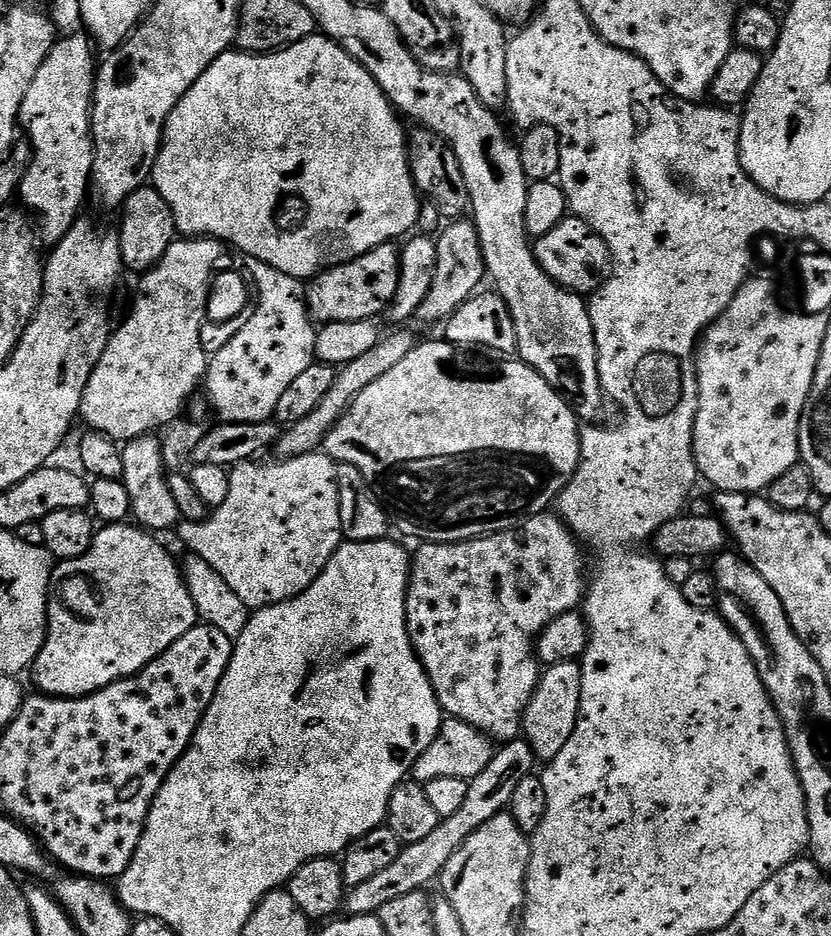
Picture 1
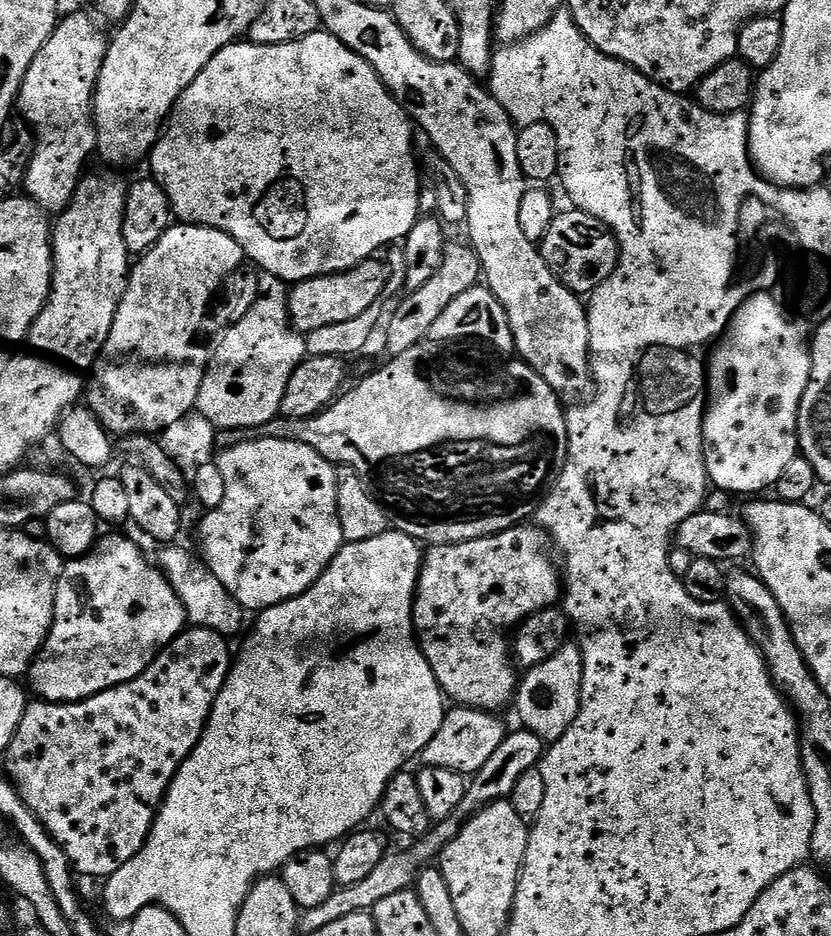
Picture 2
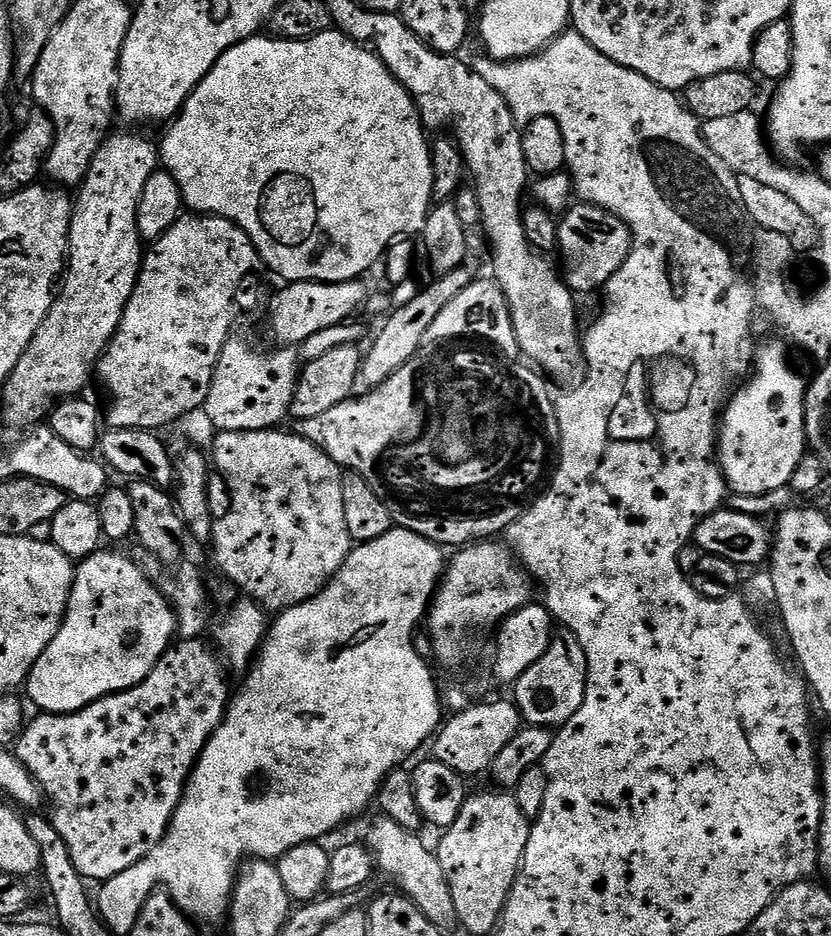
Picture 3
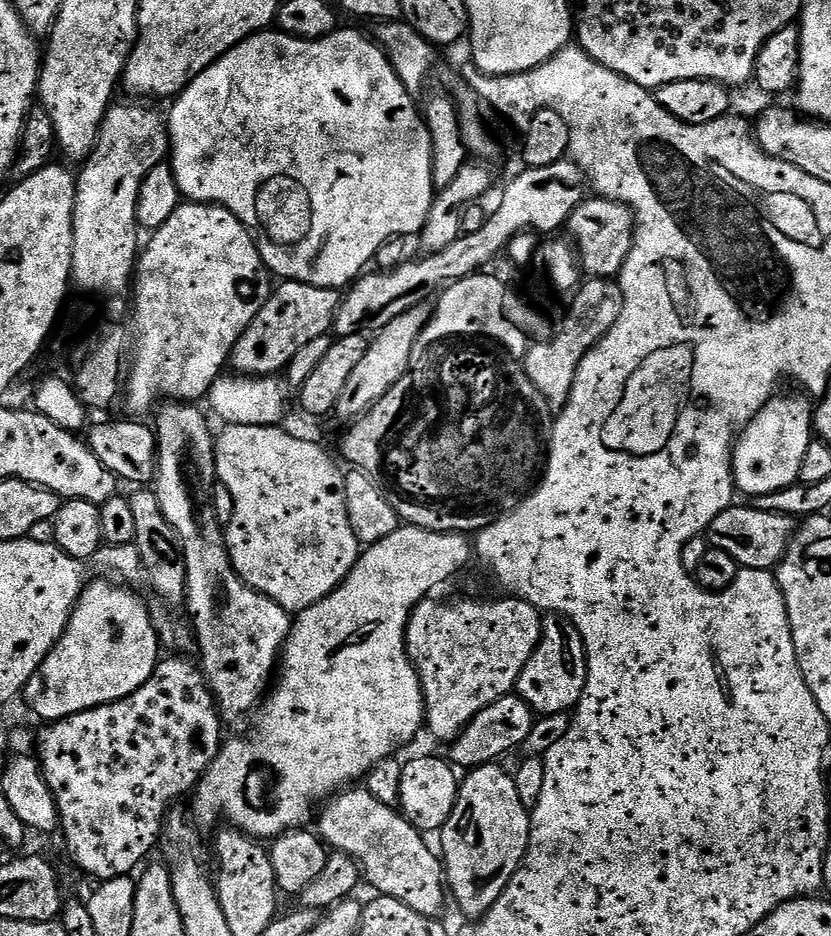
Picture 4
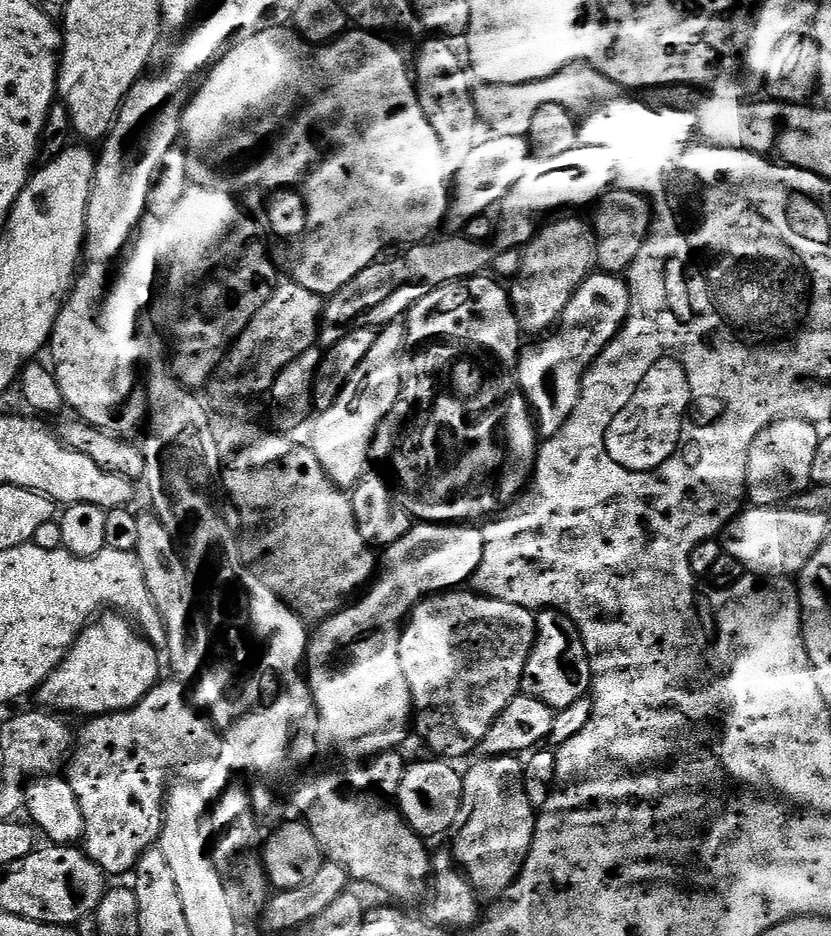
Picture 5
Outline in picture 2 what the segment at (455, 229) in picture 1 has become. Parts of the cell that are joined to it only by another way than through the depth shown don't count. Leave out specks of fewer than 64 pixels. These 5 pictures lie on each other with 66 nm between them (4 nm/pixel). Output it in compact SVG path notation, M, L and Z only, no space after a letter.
M449 243L444 250L442 264L426 282L416 292L408 292L405 300L396 308L396 313L392 316L392 321L388 324L388 353L389 357L402 354L406 350L423 345L428 340L428 331L434 322L438 322L438 317L442 315L442 310L458 298L458 294L466 294L466 290L477 287L482 280L482 269L480 260L476 257L476 249L467 243L461 244Z

